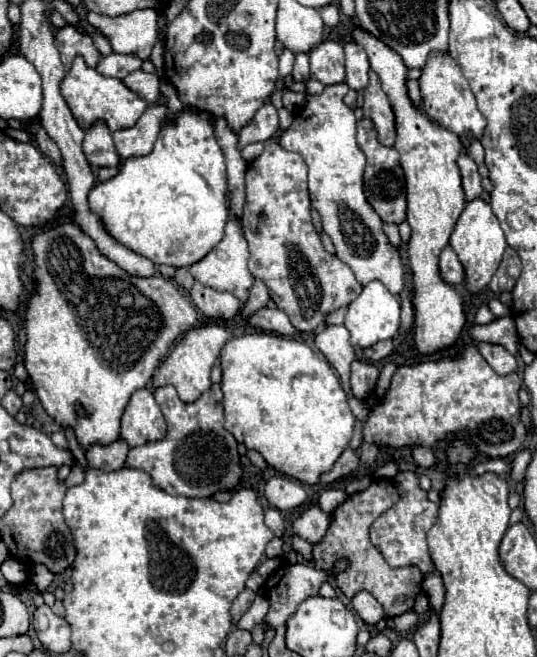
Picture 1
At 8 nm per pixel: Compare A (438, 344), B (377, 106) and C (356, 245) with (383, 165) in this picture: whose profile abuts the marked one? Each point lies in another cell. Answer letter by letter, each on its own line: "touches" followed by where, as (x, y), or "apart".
A: touches (404, 180)
B: touches (377, 133)
C: touches (362, 175)

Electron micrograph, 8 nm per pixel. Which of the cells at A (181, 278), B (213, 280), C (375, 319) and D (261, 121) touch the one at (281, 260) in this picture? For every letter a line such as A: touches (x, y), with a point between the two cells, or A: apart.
A: apart
B: touches (248, 250)
C: touches (357, 297)
D: touches (272, 136)

